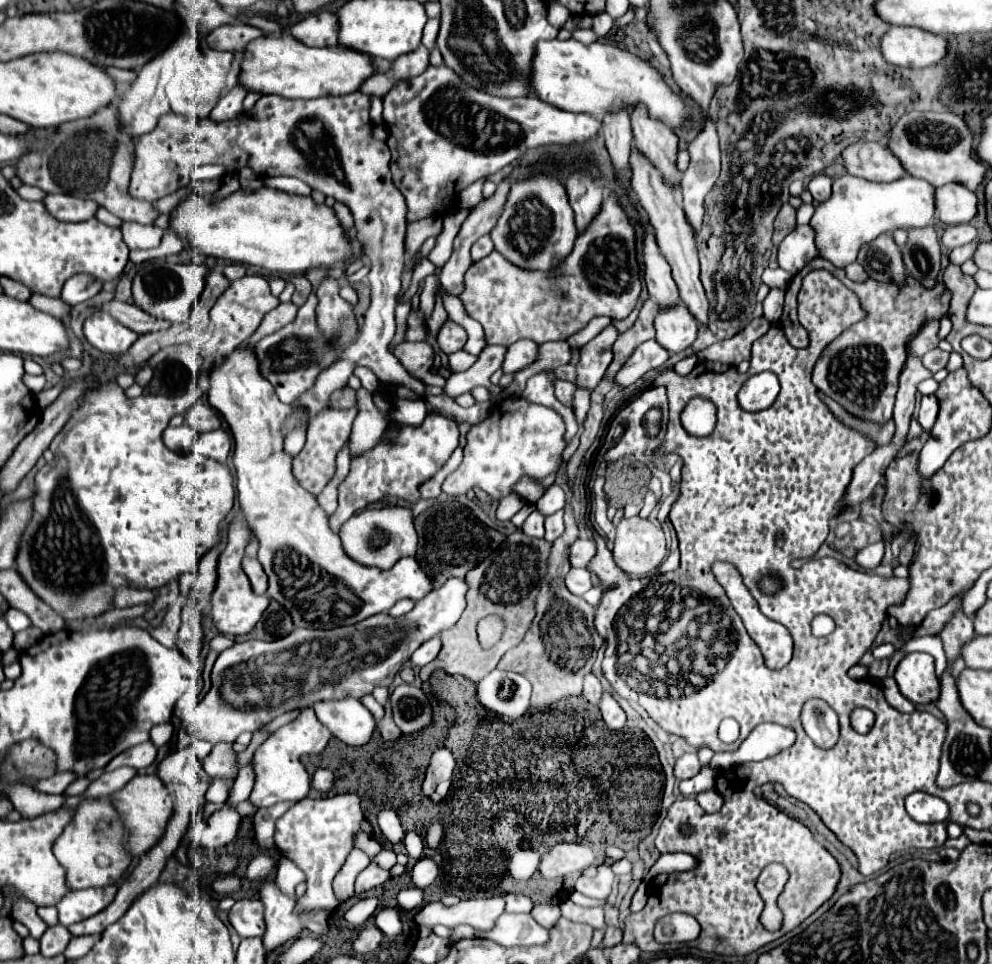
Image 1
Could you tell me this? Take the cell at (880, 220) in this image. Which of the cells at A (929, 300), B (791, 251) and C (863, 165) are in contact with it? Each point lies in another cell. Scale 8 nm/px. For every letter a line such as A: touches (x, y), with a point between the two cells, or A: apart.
A: touches (830, 262)
B: touches (814, 239)
C: touches (873, 181)

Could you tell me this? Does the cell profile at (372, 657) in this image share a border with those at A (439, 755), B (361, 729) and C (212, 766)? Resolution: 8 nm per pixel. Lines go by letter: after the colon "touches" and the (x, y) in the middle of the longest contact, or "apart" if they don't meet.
A: apart
B: touches (336, 699)
C: touches (224, 740)

